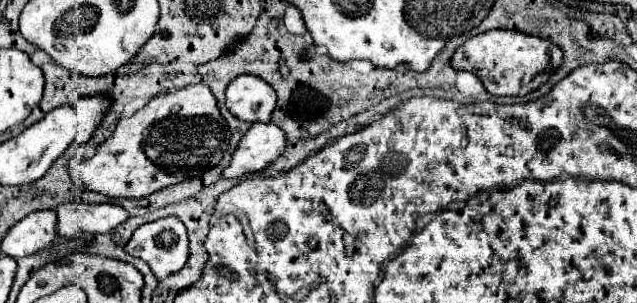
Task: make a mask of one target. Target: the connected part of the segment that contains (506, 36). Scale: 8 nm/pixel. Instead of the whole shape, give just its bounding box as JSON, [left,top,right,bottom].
[452,29,562,95]

